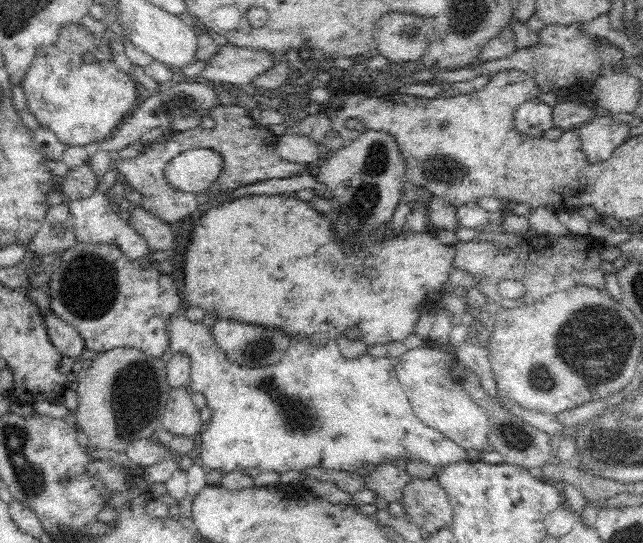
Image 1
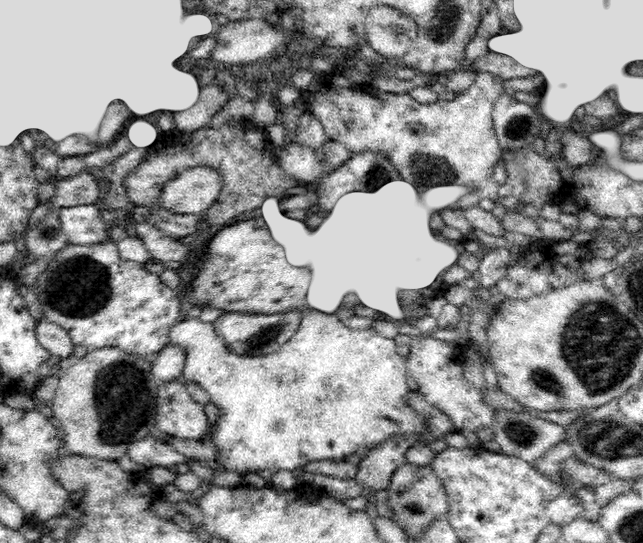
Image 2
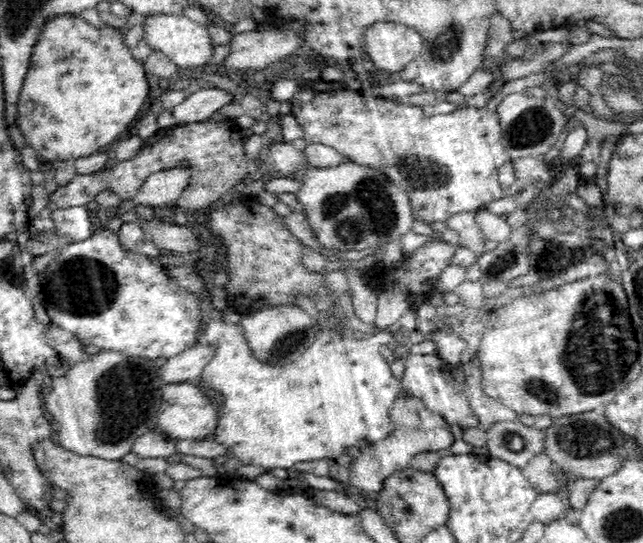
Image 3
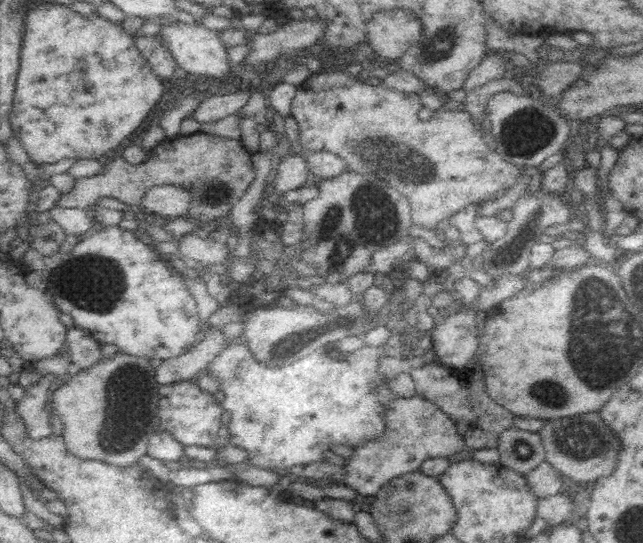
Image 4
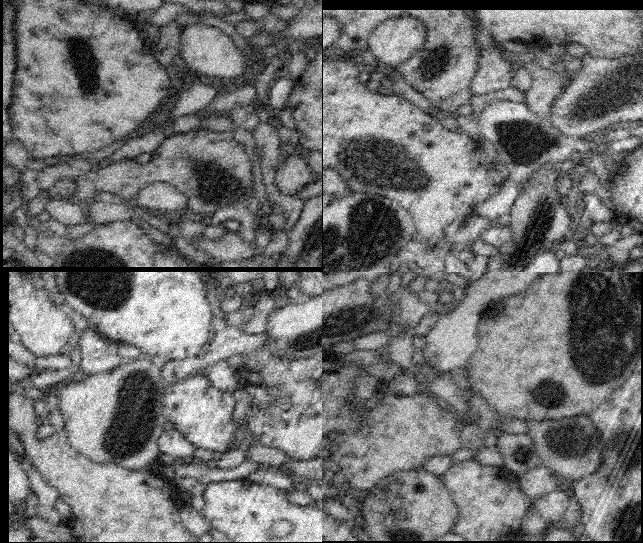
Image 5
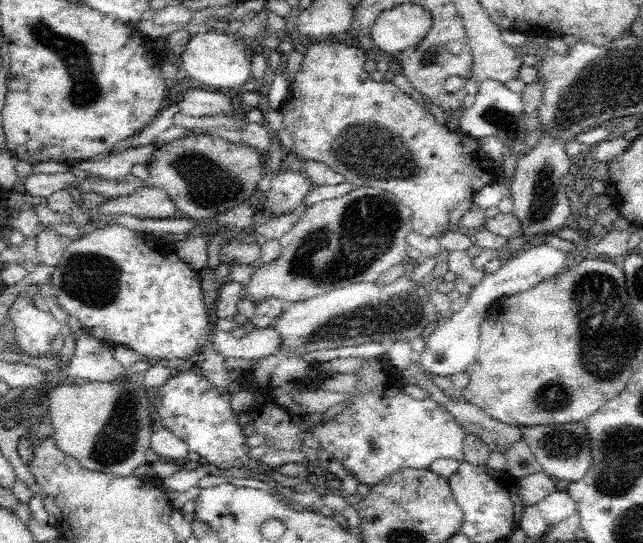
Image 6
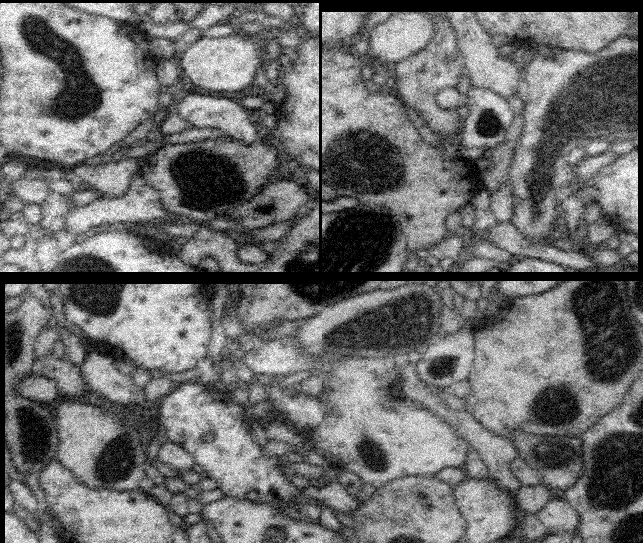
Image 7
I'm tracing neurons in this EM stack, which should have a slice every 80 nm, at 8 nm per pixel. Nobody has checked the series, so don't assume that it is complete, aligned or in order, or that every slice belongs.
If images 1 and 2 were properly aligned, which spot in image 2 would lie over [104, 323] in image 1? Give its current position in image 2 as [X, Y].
[89, 321]

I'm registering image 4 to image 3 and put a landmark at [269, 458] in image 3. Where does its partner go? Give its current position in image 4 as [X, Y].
[271, 462]

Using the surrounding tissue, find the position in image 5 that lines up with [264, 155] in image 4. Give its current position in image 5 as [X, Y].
[267, 150]

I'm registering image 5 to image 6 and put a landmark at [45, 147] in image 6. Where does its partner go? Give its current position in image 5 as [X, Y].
[48, 142]

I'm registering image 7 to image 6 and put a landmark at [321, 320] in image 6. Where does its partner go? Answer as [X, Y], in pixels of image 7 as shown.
[322, 329]

